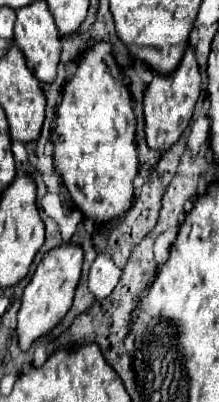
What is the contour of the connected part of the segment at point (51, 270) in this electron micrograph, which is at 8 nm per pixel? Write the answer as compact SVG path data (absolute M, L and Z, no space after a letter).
M63 244L61 248L55 248L53 252L43 256L41 264L37 266L31 282L23 292L23 302L17 314L17 340L23 352L29 350L35 340L49 334L73 306L73 294L81 276L81 264L83 250L77 244Z

